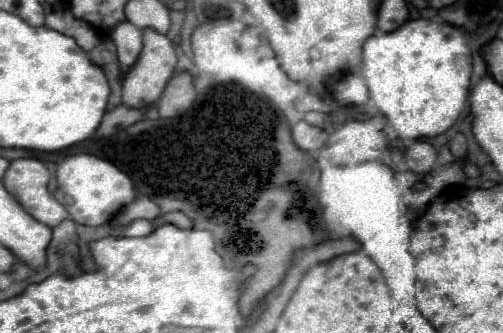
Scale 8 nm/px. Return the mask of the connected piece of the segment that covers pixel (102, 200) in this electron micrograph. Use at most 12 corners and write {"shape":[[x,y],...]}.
{"shape":[[88,153],[56,169],[56,199],[104,225],[136,197],[132,179]]}

